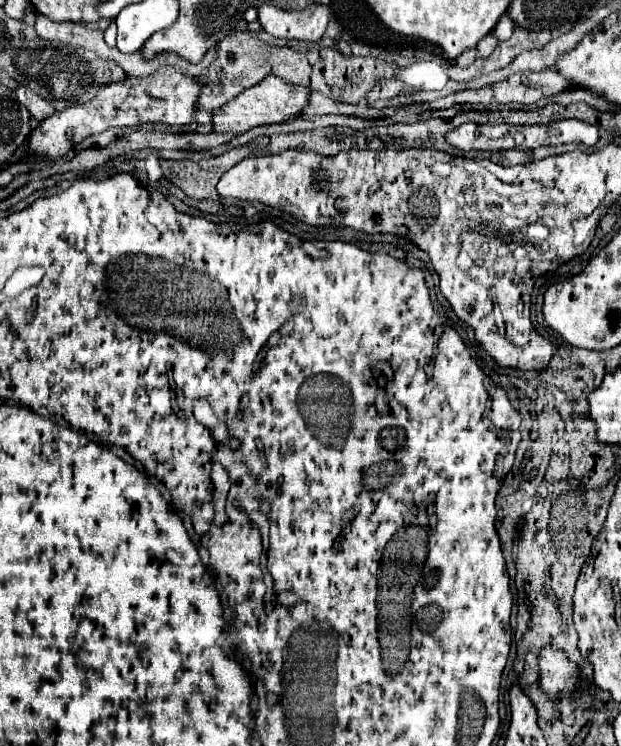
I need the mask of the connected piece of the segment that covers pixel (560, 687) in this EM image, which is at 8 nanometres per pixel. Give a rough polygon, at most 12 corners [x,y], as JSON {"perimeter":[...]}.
{"perimeter":[[544,648],[540,686],[548,698],[582,688],[566,652]]}

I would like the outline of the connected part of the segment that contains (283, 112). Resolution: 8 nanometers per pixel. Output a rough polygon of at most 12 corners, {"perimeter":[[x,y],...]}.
{"perimeter":[[266,76],[212,114],[214,132],[244,134],[296,118],[310,88]]}

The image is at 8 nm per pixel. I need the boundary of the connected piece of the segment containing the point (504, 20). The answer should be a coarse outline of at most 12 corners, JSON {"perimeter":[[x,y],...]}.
{"perimeter":[[504,14],[494,28],[498,40],[510,38],[514,22]]}

